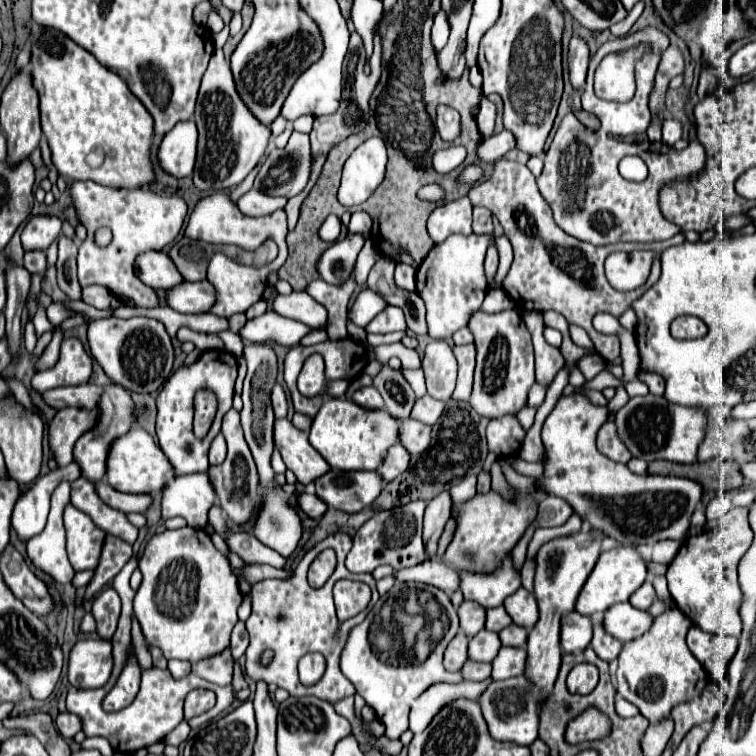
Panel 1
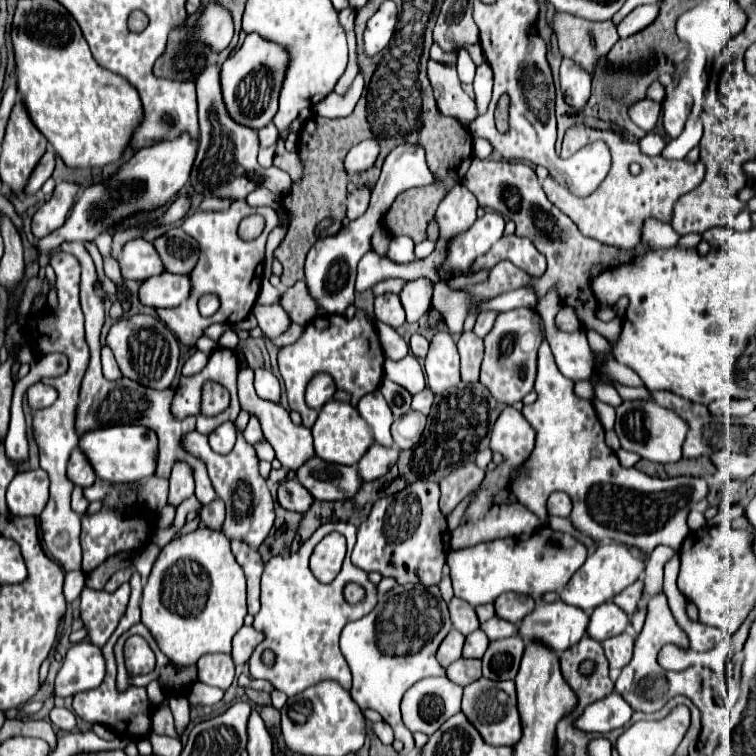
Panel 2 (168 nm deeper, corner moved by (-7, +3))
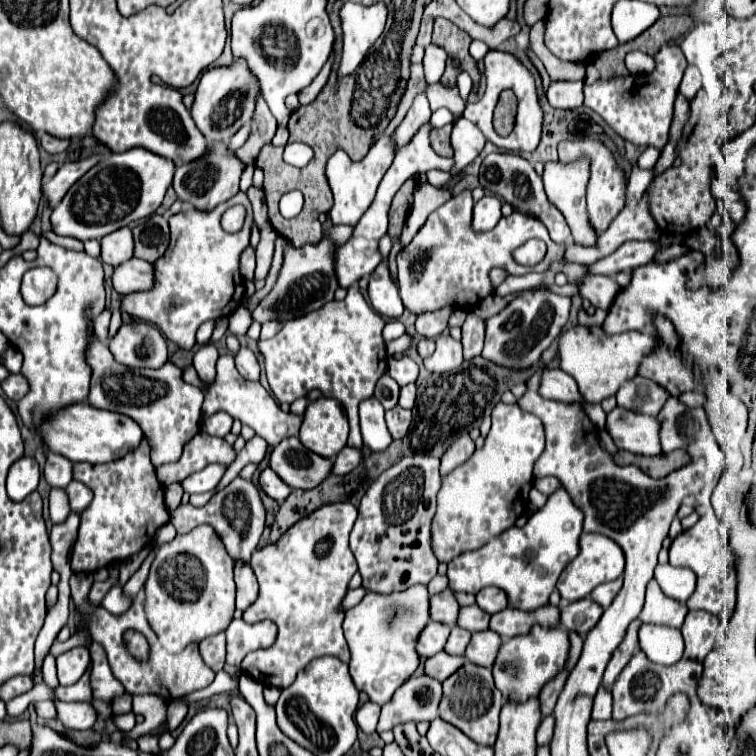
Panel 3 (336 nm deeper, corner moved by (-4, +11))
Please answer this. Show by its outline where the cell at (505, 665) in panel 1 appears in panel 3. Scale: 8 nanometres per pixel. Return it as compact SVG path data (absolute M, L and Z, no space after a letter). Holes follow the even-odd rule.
M491 630L475 632L471 638L471 644L465 650L465 658L473 664L481 664L483 668L491 668L501 644L503 644L503 638L497 632L491 632Z

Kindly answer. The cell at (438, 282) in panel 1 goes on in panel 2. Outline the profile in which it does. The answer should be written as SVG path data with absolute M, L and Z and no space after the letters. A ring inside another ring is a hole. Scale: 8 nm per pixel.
M486 212L478 218L466 232L454 236L446 260L446 268L450 270L466 270L470 264L486 254L490 246L502 236L504 218L498 212Z

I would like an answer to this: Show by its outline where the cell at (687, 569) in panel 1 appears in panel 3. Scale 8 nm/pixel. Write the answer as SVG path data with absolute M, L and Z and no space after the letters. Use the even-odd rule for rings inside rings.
M701 516L701 520L693 528L681 532L669 548L669 562L671 566L691 568L697 574L697 588L687 600L689 610L705 610L715 616L719 616L723 610L729 610L733 614L737 596L735 554L731 552L729 540L721 536L719 520L715 520L713 516Z

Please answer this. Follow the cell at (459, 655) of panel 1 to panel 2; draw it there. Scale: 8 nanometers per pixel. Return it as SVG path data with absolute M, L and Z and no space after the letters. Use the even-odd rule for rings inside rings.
M450 630L448 636L442 640L438 652L436 652L436 660L438 660L442 666L452 664L454 660L458 660L458 658L462 656L462 644L464 644L464 636L462 636L460 632Z

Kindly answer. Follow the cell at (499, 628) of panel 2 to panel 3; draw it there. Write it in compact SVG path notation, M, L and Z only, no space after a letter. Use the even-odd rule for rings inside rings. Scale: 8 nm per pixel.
M465 606L459 612L459 626L467 628L469 632L481 632L487 630L491 616L487 612L483 612L479 606Z

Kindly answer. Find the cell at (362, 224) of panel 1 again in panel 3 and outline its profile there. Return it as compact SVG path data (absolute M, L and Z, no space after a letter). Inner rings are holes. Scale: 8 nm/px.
M381 136L377 142L379 144L375 144L369 150L369 154L359 162L353 162L343 150L337 150L329 158L329 162L327 162L327 180L329 180L329 186L331 186L333 198L335 198L335 204L329 212L329 218L331 218L333 224L351 224L351 226L355 226L361 220L361 216L365 214L365 210L371 206L371 202L375 198L375 192L377 192L377 186L379 186L383 174L387 172L387 168L393 162L393 156L395 156L391 136Z

